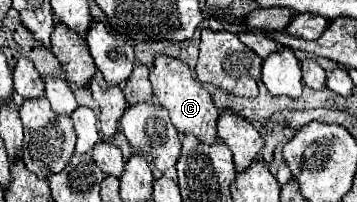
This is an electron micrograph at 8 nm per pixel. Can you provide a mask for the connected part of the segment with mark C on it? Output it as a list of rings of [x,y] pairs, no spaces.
[[[164,54],[154,56],[154,66],[150,68],[150,84],[154,90],[154,96],[158,98],[160,106],[164,106],[170,112],[170,120],[176,126],[178,132],[192,132],[202,142],[214,142],[216,136],[216,120],[218,110],[208,94],[208,90],[196,82],[190,74],[190,68],[186,62],[178,58],[170,58]]]

